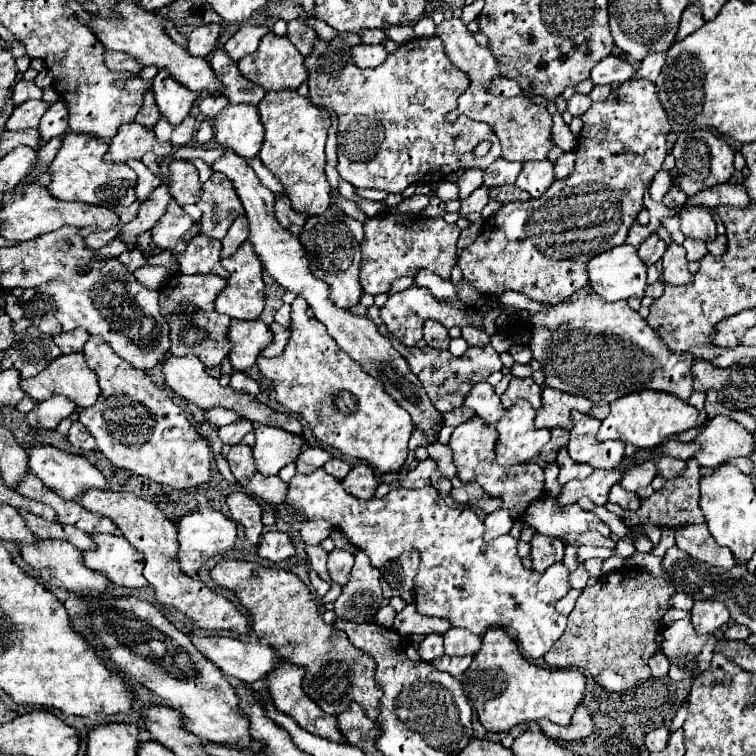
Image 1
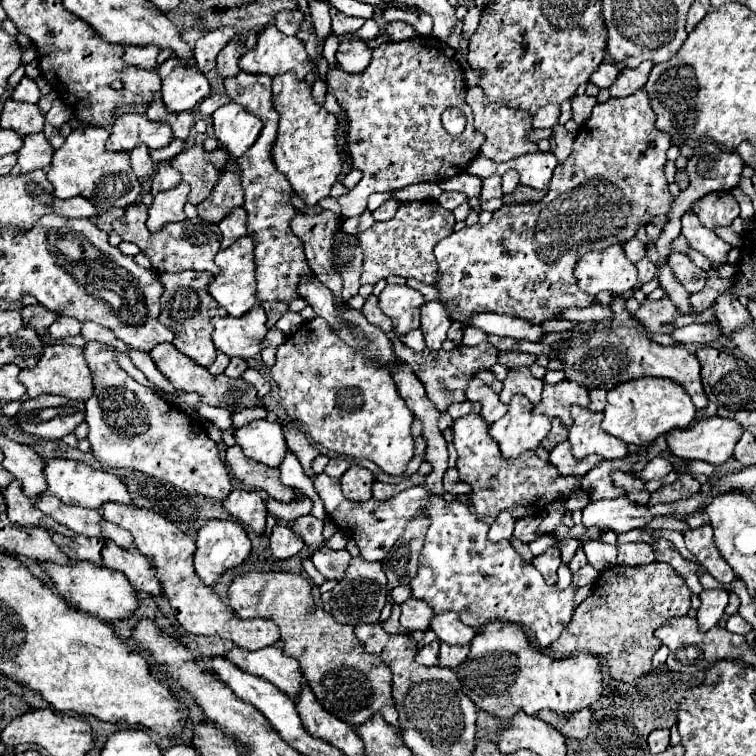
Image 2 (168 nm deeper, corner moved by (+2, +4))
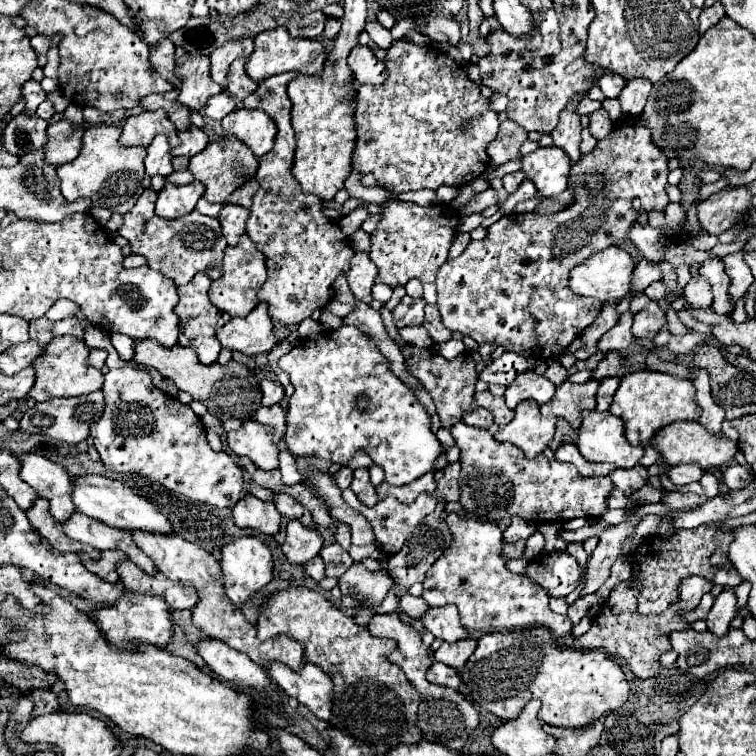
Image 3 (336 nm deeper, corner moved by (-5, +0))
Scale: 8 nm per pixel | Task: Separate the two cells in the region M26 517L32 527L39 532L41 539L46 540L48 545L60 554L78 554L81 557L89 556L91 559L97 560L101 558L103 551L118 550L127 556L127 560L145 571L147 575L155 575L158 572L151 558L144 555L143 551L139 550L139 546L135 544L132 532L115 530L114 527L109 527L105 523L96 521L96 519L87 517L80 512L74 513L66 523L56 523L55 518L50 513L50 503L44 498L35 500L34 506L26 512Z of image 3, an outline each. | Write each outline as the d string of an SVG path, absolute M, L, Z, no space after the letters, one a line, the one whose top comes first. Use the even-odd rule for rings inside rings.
M44 498L35 500L31 510L26 512L32 527L39 532L41 539L46 540L52 549L60 554L78 554L79 556L89 556L93 560L101 558L101 552L88 547L84 543L70 539L62 530L60 523L56 523L55 518L50 513L50 503Z
M80 512L74 513L61 526L67 536L76 542L84 543L84 545L93 547L100 552L121 551L127 556L127 560L135 563L135 566L145 571L147 575L155 575L158 572L151 558L144 555L143 551L139 550L139 546L135 544L132 532L115 530L114 527L109 527Z

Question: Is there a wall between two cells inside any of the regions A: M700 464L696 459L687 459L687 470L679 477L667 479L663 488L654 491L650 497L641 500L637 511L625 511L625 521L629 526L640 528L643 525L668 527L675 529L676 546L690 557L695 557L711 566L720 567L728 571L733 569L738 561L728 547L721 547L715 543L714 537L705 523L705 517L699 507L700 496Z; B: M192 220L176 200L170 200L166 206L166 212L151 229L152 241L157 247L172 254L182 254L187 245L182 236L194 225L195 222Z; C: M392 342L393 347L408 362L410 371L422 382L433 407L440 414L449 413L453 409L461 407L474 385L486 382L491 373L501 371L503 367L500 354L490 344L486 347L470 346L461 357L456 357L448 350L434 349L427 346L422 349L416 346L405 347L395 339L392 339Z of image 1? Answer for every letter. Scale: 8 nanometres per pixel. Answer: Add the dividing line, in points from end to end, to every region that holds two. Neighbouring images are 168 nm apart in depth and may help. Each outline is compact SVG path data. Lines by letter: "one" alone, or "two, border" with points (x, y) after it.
A: two, border (704, 523), (685, 524), (675, 529)
B: one
C: one

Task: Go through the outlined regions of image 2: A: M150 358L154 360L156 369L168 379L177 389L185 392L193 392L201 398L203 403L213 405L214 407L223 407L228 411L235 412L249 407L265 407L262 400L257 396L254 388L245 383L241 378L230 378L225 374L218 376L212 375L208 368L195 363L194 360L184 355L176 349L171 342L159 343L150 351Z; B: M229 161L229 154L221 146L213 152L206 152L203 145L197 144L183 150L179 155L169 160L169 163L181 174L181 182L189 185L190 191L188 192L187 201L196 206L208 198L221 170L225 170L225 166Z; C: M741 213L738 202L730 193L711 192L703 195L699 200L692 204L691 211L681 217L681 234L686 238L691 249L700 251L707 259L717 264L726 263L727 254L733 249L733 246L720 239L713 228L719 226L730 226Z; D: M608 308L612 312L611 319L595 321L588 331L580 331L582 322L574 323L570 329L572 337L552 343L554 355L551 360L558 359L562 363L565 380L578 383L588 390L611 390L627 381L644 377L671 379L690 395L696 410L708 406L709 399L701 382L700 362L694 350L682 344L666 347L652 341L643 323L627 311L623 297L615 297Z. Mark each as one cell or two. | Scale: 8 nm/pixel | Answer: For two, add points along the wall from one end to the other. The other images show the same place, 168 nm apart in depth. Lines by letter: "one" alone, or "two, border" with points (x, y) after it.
A: one
B: one
C: two, border (691, 211), (703, 224), (712, 229)
D: one

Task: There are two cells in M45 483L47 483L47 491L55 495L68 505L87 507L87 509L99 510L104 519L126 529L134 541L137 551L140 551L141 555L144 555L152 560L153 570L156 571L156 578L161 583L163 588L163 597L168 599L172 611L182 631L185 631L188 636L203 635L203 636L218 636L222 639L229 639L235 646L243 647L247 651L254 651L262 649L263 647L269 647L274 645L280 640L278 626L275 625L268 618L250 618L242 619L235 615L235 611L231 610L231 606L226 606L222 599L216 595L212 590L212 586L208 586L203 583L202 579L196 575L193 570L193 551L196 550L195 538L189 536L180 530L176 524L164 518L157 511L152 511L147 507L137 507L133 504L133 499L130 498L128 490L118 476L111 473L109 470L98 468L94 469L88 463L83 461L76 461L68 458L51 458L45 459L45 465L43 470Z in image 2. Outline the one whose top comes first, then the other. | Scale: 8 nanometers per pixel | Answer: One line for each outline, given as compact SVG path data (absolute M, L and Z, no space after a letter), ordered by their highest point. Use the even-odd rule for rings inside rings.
M68 458L45 459L43 474L47 491L68 505L95 510L108 501L133 505L133 499L118 476L103 468L94 469L86 462Z
M108 501L99 507L104 519L126 529L134 541L137 551L152 560L156 578L163 588L163 597L168 599L172 611L182 631L188 636L218 636L229 639L235 646L254 651L274 645L280 640L278 626L268 618L242 619L235 615L231 606L226 606L212 590L212 586L203 583L193 570L193 551L196 550L195 538L180 530L176 524L164 518L157 511L147 507L137 507Z

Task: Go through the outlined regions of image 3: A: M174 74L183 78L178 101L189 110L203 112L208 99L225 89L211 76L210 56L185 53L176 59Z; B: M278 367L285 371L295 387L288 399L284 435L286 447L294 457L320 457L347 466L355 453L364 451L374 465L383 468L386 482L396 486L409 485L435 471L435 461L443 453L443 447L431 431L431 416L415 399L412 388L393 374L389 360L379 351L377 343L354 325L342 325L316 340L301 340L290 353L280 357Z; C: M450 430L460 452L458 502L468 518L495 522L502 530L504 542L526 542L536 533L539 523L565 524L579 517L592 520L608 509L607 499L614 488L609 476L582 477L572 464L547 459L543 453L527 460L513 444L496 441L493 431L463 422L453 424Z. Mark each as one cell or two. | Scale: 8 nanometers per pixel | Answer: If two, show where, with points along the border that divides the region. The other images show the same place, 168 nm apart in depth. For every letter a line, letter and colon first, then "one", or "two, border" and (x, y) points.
A: one
B: one
C: two, border (536, 524), (514, 516), (502, 530)

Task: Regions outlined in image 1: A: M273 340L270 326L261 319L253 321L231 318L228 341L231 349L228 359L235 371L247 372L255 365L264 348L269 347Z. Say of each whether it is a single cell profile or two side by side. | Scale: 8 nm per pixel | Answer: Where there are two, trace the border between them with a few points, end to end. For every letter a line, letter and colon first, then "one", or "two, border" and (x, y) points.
A: one

